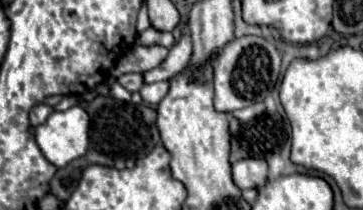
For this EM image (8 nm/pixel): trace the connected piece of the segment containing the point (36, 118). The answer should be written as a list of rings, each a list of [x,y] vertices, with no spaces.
[[[35,105],[33,109],[31,109],[31,113],[29,113],[29,123],[33,125],[33,127],[37,127],[37,125],[41,125],[41,123],[45,123],[45,119],[49,117],[53,113],[53,107],[49,107],[49,105]]]

